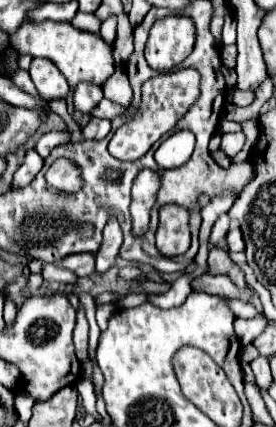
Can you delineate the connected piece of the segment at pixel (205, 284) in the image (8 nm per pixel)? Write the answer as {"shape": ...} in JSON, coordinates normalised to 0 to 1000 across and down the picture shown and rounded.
{"shape":[[[736,642],[692,656],[692,674],[699,684],[743,684],[743,689],[772,689],[772,693],[815,693],[815,698],[866,698],[902,707],[909,703],[909,679],[866,679],[859,670],[844,670],[844,660],[822,646],[764,646],[764,642]]]}

